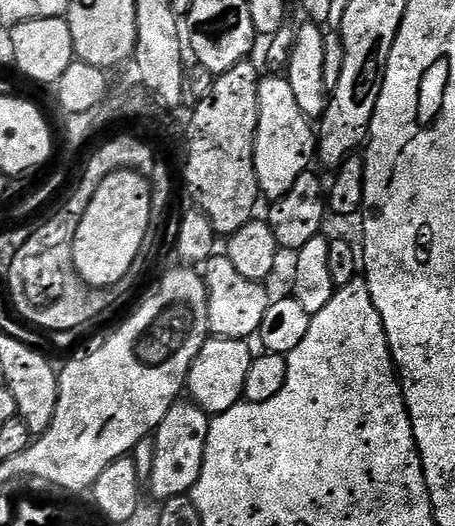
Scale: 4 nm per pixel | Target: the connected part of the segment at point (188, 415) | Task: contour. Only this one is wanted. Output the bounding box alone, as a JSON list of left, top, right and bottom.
[148,400,211,500]

